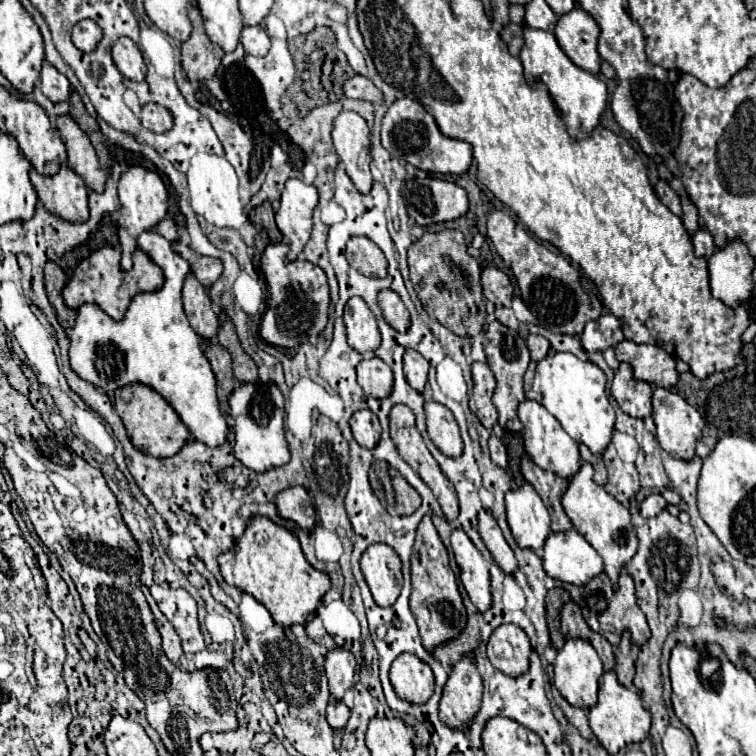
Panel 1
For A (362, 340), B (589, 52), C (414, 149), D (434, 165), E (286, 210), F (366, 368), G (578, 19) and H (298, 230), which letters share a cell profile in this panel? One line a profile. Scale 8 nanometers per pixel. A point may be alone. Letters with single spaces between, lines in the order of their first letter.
A
B G
C D
E H
F

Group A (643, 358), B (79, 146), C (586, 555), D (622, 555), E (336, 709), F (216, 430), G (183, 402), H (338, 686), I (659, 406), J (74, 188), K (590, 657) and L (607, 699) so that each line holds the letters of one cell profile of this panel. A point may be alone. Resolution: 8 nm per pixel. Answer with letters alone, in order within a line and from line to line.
A
B
C
D
E
F G
H
I
J
K
L

